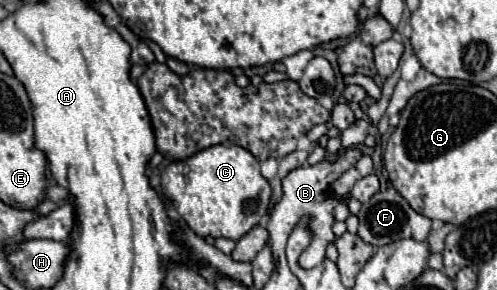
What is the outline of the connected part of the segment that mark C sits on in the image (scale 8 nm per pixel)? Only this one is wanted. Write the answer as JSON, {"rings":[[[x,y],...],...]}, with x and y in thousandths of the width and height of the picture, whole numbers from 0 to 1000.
{"rings":[[[425,503],[376,552],[344,559],[324,600],[324,662],[400,814],[481,828],[541,731],[545,641],[521,593],[521,552],[485,503]]]}

